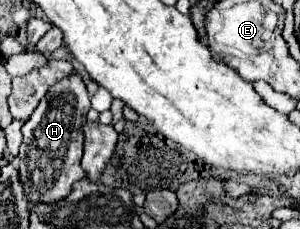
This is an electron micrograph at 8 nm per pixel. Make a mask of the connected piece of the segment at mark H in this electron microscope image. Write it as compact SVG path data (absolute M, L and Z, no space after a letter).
M68 74L40 100L38 108L22 126L22 146L18 154L20 180L30 202L54 202L54 198L64 198L70 186L82 178L86 172L80 166L84 134L82 124L86 124L86 114L90 110L90 96L80 74Z

